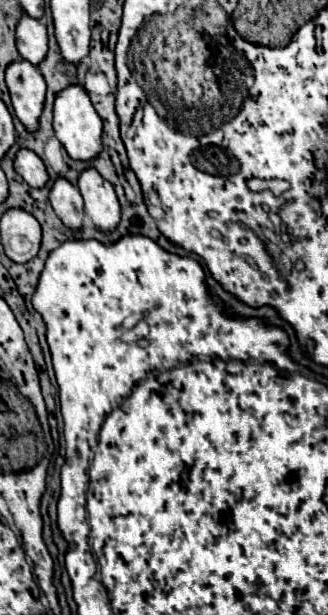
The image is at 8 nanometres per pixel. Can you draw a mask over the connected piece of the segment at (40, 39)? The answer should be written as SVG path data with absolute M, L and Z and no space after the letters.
M22 16L16 28L16 48L20 56L32 64L40 64L48 50L48 38L46 38L46 26L42 20L34 20L32 16Z

